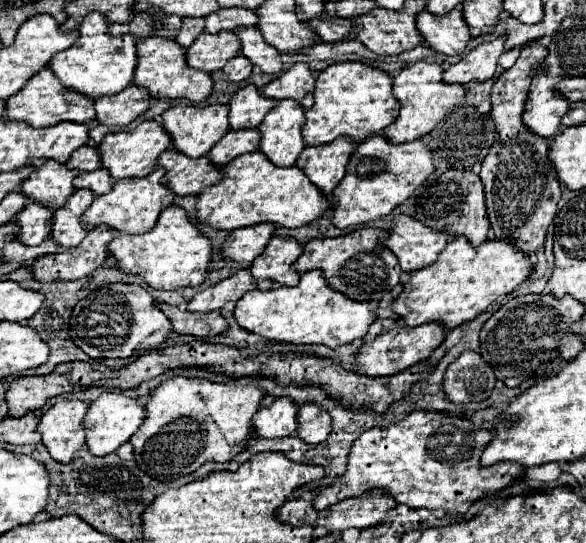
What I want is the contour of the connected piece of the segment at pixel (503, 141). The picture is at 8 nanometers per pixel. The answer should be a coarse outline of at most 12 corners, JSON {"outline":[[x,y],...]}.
{"outline":[[544,46],[492,86],[482,160],[492,236],[540,250],[562,186],[522,122]]}

